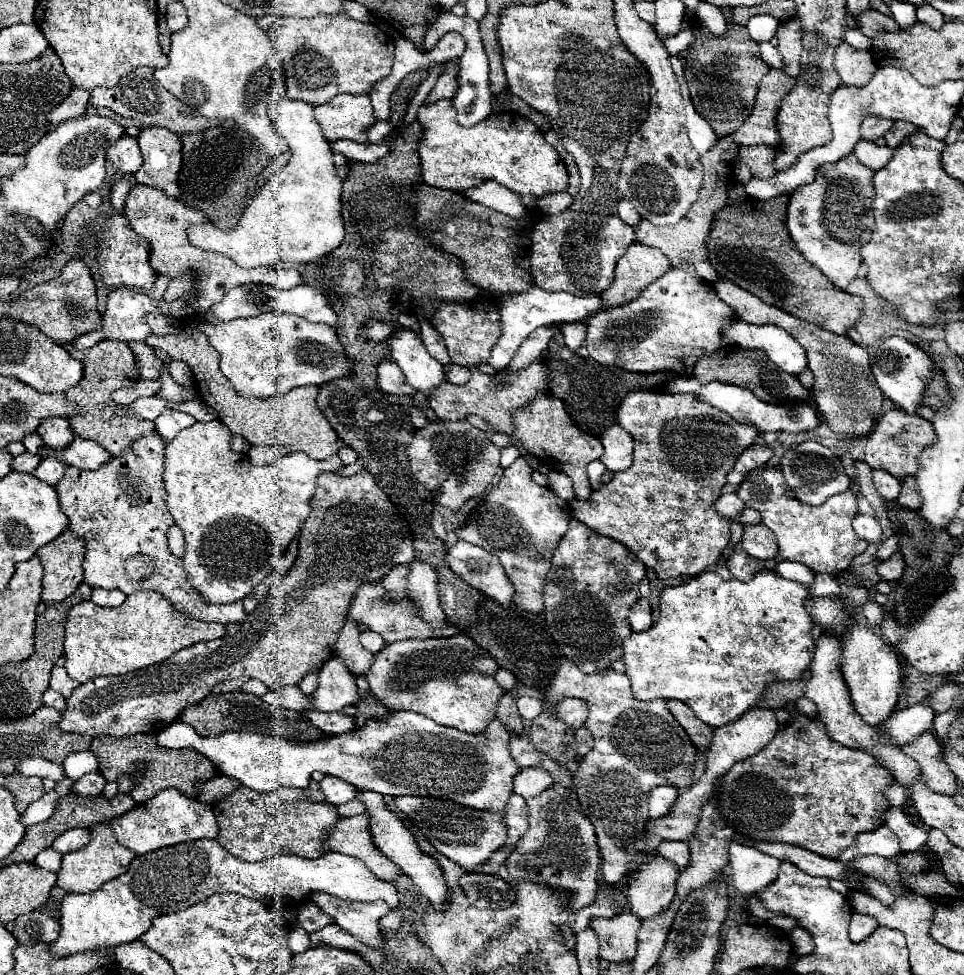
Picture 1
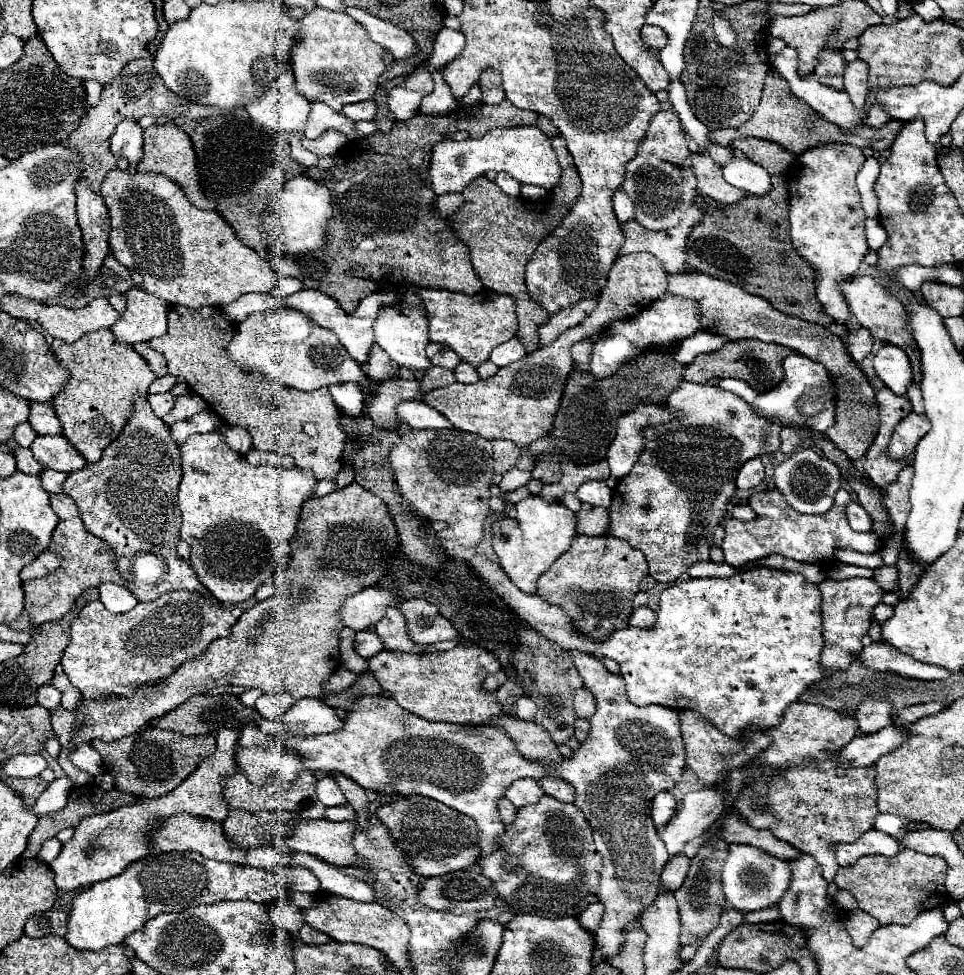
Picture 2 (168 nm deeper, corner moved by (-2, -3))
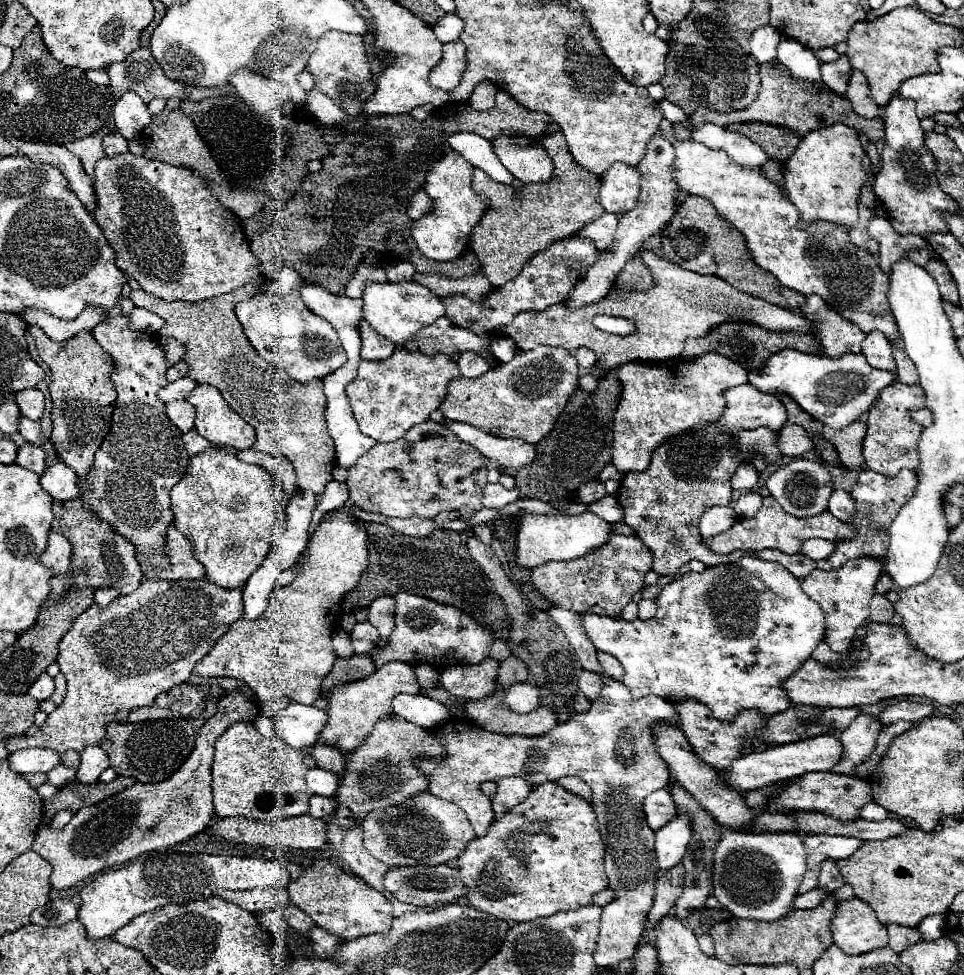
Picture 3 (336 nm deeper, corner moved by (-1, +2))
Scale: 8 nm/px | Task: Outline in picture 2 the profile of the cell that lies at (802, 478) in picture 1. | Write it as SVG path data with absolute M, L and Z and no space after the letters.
M799 449L787 461L775 467L773 483L783 493L789 507L803 515L821 515L827 513L833 505L833 497L841 487L841 471L833 461L825 459L823 455L811 449Z

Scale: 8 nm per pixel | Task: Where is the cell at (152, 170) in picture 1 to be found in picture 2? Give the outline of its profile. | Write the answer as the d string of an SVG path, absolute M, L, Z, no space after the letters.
M157 123L149 129L145 129L145 147L143 147L143 159L137 163L139 173L163 173L169 179L173 179L189 197L189 201L199 209L215 209L215 203L203 195L201 183L199 183L199 171L197 171L197 159L195 149L185 131L181 131L175 123Z

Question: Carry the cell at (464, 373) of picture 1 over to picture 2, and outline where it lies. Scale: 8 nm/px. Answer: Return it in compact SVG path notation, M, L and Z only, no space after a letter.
M463 361L455 367L455 377L459 383L475 383L479 379L475 367L471 367L469 363L463 363Z

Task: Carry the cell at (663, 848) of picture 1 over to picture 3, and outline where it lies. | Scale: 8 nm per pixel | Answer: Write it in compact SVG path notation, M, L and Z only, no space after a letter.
M676 864L674 868L666 870L658 878L658 882L656 882L656 894L654 894L654 906L652 906L650 914L648 914L648 922L652 926L672 910L678 894L682 892L682 878L684 878L682 864Z

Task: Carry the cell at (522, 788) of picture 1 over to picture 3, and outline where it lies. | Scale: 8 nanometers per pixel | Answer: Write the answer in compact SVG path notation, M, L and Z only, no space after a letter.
M522 776L502 778L496 784L498 784L498 792L492 798L492 808L494 808L496 816L500 816L502 812L508 812L508 808L524 802L524 798L532 792L532 784L528 780L524 780Z

